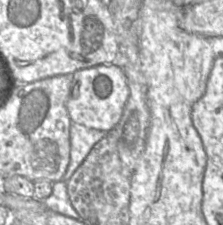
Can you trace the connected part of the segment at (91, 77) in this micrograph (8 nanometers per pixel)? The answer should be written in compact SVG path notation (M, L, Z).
M101 64L73 73L67 110L72 122L110 132L119 123L129 97L127 78L116 64Z

